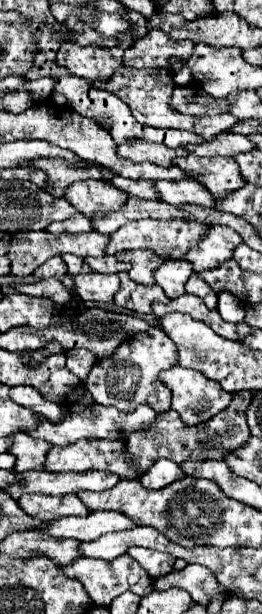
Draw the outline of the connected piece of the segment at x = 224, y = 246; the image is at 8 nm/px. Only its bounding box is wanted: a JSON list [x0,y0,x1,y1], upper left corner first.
[183,225,243,273]

